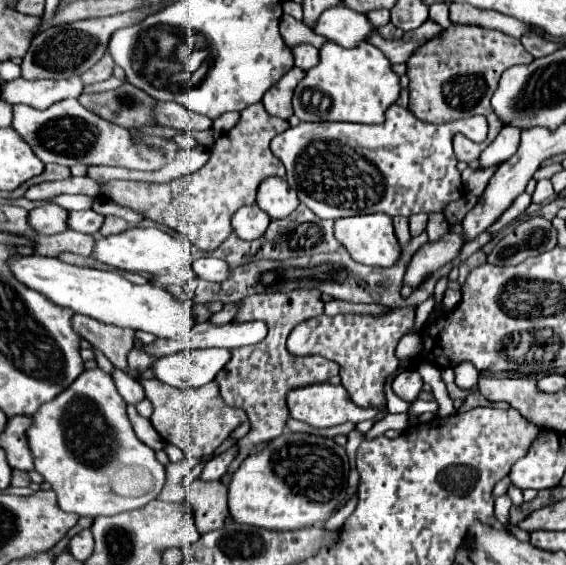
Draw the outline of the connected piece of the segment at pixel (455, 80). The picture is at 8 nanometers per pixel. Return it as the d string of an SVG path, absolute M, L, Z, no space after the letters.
M451 26L441 36L423 44L419 52L407 62L407 76L411 80L409 108L419 120L431 124L443 124L483 114L489 122L489 136L485 142L477 144L461 134L453 138L455 156L467 164L477 164L481 152L495 140L495 136L503 128L503 122L497 118L497 114L493 114L491 108L491 96L497 90L501 74L515 64L529 62L533 62L533 56L527 54L517 38L481 26Z

